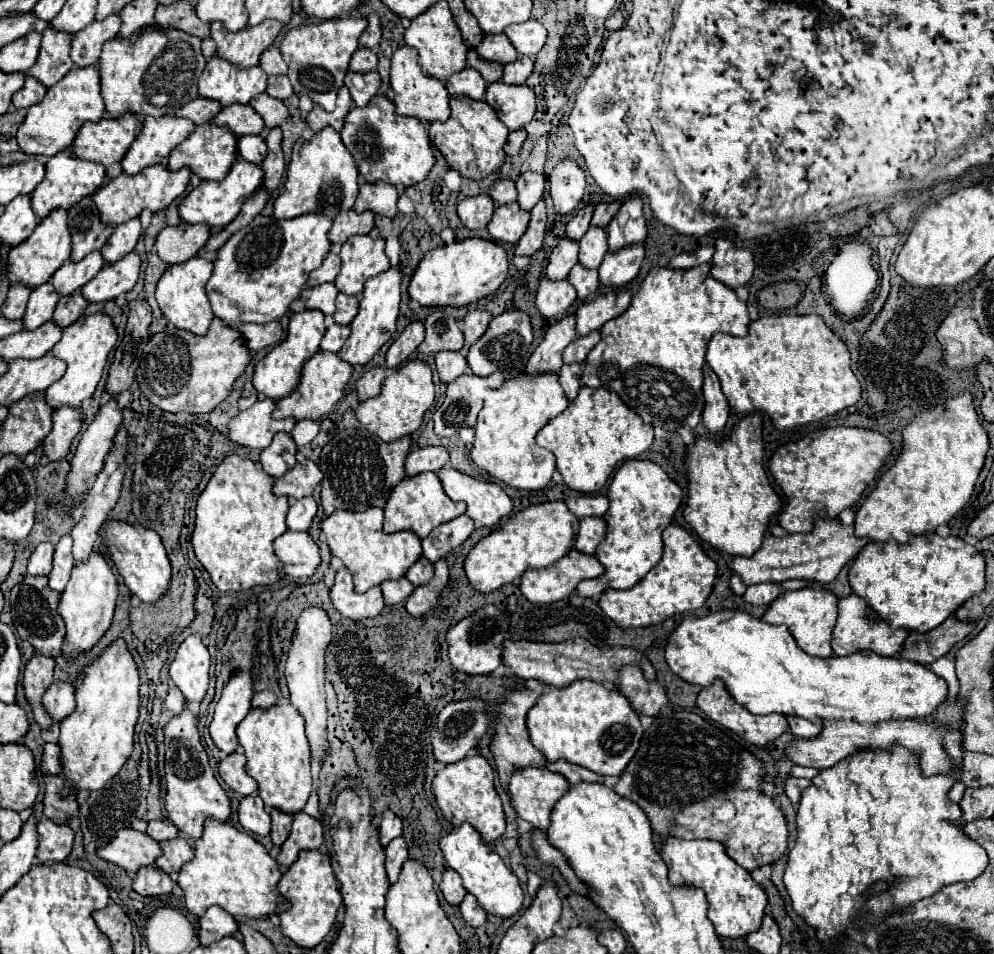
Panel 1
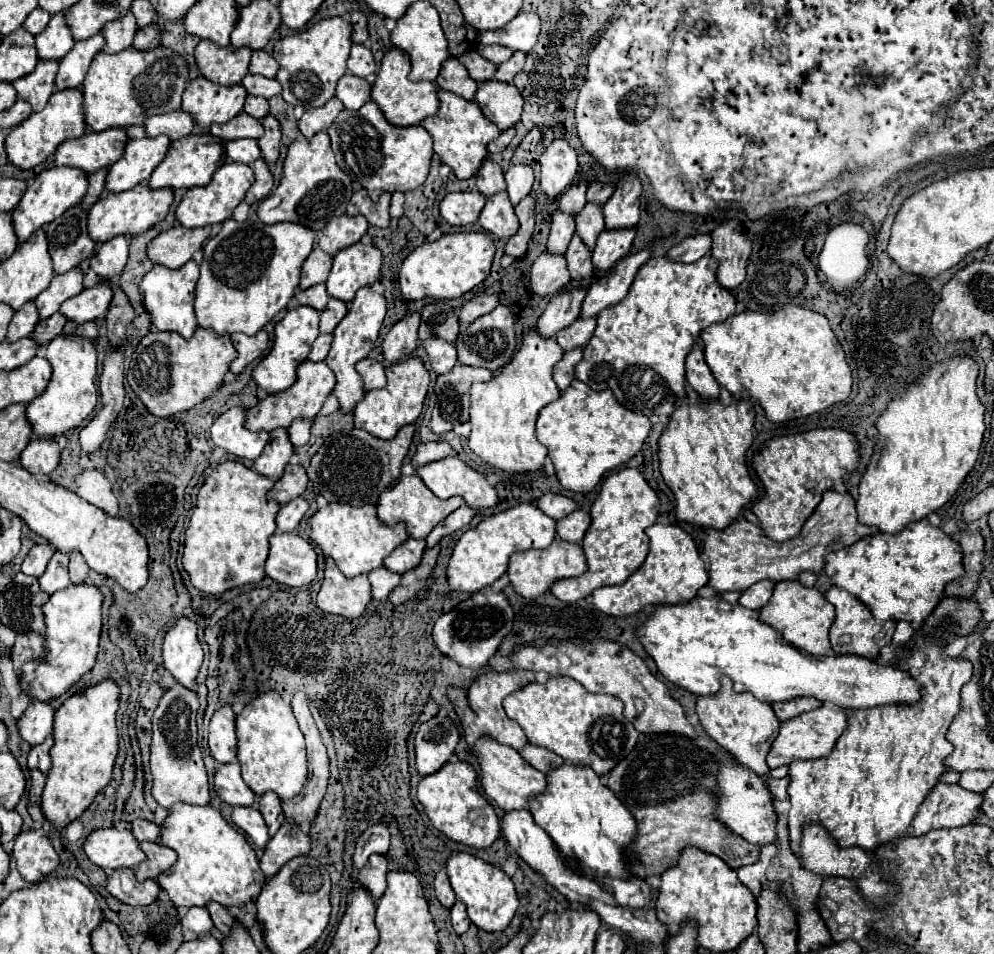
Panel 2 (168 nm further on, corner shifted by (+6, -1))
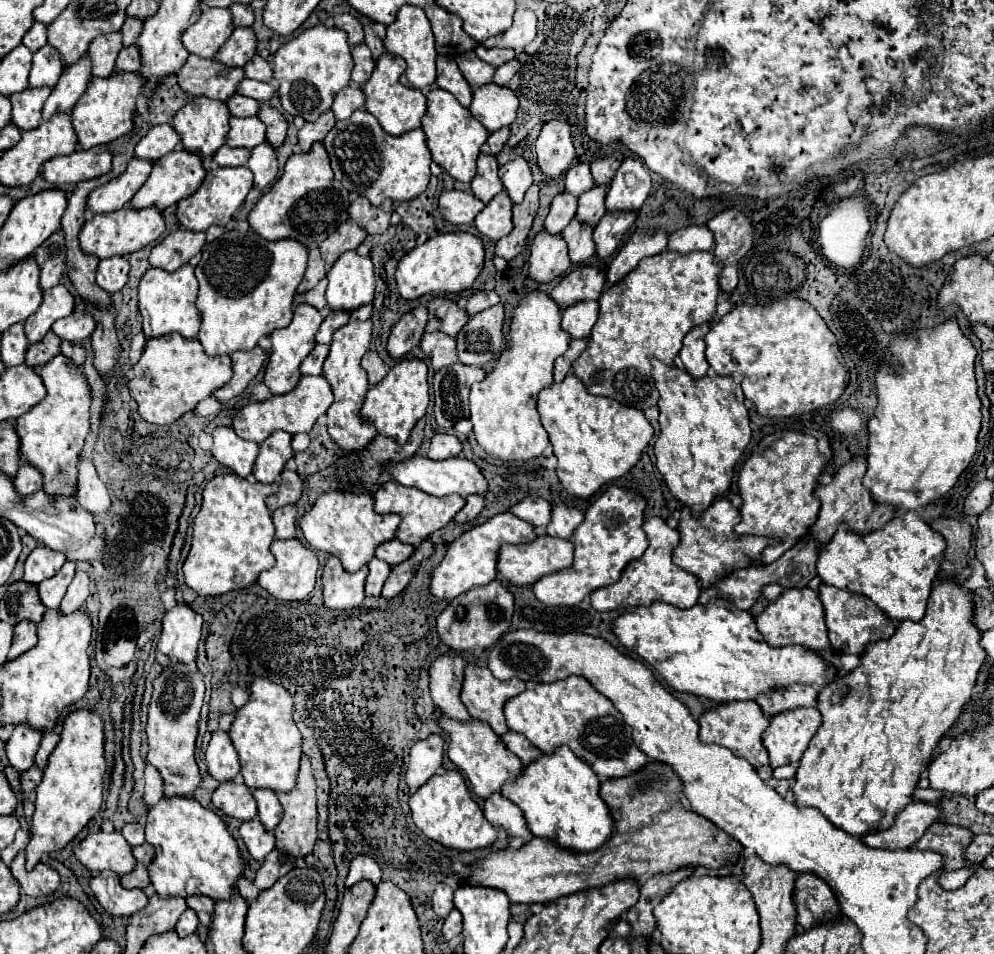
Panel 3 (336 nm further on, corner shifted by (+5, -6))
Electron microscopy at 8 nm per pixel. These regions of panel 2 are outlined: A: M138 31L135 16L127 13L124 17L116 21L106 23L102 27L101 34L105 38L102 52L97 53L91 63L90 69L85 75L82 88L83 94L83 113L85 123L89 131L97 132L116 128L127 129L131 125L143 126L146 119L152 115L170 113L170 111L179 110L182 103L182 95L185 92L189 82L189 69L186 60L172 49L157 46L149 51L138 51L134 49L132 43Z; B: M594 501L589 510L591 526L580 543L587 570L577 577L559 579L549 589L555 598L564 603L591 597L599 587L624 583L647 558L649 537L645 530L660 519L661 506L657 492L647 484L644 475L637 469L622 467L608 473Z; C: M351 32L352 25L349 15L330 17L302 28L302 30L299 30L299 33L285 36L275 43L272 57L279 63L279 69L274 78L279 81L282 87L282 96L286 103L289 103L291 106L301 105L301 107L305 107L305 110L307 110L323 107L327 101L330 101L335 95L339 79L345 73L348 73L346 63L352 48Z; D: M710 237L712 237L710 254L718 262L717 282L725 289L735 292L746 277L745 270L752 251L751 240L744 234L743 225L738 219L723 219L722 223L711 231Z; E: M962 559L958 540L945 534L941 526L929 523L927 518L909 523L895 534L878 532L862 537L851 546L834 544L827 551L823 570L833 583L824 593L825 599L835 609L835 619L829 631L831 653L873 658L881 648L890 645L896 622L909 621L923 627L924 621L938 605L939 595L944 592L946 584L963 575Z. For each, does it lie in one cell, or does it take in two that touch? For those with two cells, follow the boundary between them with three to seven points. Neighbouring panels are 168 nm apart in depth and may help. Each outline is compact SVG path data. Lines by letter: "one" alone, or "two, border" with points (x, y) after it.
A: two, border (131, 46), (113, 53), (102, 52)
B: one
C: one
D: one
E: two, border (833, 584), (851, 592), (879, 620), (890, 619), (895, 622)

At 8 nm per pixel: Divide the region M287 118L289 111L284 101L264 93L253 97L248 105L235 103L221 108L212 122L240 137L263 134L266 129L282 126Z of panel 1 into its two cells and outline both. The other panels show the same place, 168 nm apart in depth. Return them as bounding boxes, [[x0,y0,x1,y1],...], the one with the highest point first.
[[248,93,289,130],[212,103,265,137]]

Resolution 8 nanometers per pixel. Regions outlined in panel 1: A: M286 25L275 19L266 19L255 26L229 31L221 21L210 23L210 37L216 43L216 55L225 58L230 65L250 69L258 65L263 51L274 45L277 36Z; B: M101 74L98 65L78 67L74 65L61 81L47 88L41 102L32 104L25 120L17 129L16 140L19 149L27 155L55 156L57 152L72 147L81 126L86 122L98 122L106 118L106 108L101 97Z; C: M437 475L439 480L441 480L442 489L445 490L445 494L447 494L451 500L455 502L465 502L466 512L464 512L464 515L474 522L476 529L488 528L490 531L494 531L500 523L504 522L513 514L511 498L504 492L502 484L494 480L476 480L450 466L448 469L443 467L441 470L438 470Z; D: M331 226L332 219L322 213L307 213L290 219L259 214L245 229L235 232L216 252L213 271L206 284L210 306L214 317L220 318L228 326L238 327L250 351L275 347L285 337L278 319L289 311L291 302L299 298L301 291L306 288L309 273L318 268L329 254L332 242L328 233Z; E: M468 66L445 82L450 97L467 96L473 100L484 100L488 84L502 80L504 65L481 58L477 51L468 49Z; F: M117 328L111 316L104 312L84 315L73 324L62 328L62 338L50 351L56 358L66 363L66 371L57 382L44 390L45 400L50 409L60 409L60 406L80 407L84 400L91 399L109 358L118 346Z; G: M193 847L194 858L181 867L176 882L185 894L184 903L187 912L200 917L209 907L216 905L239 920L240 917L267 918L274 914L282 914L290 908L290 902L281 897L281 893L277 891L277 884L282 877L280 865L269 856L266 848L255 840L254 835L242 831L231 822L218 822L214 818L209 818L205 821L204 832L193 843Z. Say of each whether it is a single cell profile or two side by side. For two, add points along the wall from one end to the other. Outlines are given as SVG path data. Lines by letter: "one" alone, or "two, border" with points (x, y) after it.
A: one
B: one
C: one
D: two, border (277, 320), (265, 323), (244, 322), (238, 327)
E: two, border (468, 65), (478, 73), (488, 83)
F: one
G: one

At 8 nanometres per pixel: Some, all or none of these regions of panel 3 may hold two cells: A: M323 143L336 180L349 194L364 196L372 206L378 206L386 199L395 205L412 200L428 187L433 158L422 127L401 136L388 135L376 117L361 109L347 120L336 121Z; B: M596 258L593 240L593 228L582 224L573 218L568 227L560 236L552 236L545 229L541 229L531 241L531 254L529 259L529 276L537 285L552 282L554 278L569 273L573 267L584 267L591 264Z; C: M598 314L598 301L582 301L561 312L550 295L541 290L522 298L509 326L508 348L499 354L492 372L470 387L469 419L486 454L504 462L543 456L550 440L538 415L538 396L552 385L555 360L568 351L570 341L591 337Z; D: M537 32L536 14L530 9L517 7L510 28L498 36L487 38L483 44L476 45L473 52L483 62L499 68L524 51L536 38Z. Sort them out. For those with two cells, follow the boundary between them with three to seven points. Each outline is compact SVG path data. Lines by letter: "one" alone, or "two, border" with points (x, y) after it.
A: one
B: two, border (561, 234), (567, 250), (573, 266)
C: two, border (562, 312), (560, 315), (560, 326), (571, 339)
D: two, border (483, 44), (485, 47), (509, 47), (517, 54)

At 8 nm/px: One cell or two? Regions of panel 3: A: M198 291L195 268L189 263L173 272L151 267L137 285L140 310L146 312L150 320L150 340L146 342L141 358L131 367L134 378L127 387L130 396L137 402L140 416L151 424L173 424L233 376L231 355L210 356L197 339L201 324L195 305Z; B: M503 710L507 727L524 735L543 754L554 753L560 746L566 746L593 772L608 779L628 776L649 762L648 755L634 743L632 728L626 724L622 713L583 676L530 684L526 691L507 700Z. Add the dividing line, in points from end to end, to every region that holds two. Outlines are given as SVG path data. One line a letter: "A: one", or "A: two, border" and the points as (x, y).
A: two, border (150, 338), (171, 332), (179, 333), (183, 337), (196, 338)
B: one

